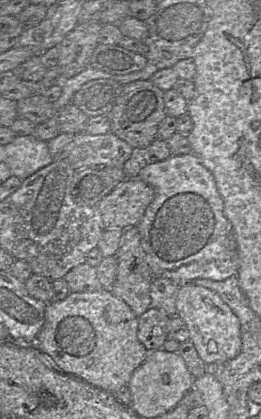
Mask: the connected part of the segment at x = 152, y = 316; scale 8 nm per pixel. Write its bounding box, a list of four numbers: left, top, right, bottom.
[138,306,169,351]

